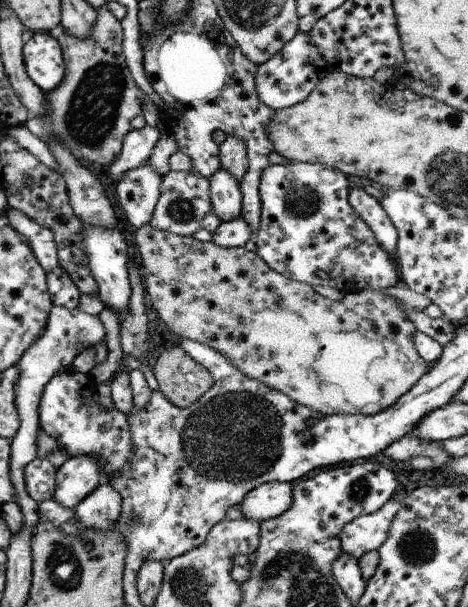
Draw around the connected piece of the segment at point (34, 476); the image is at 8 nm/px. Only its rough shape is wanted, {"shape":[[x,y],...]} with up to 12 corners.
{"shape":[[38,457],[24,467],[36,503],[53,498],[57,469]]}

